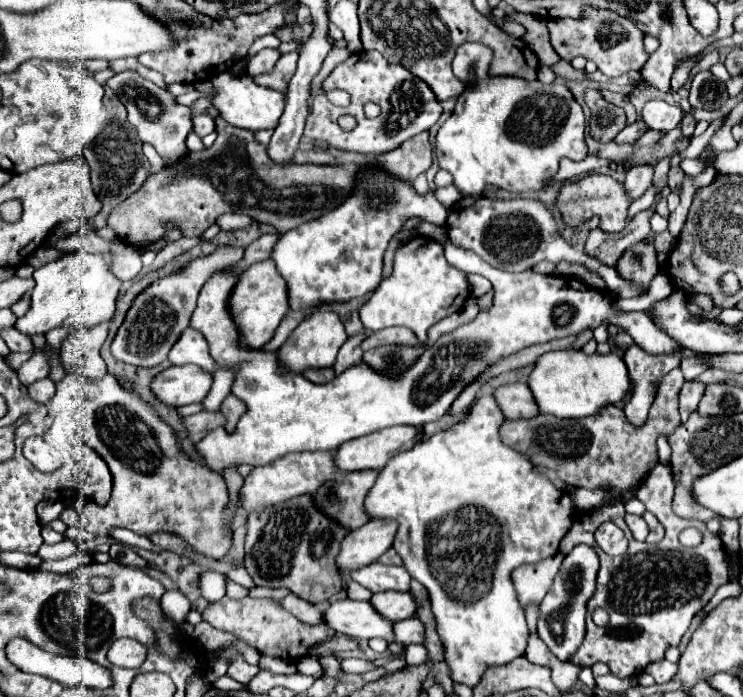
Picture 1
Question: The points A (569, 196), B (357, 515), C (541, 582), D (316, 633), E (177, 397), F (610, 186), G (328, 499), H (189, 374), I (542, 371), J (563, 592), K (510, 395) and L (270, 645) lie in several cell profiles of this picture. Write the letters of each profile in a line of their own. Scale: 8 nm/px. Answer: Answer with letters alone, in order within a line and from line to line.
A F
B G
C
D L
E H
I
J
K

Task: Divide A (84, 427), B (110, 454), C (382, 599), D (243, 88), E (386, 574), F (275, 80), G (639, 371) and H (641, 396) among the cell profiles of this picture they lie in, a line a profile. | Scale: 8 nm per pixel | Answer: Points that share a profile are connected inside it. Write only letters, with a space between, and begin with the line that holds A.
A B
C
D
E
F
G H

